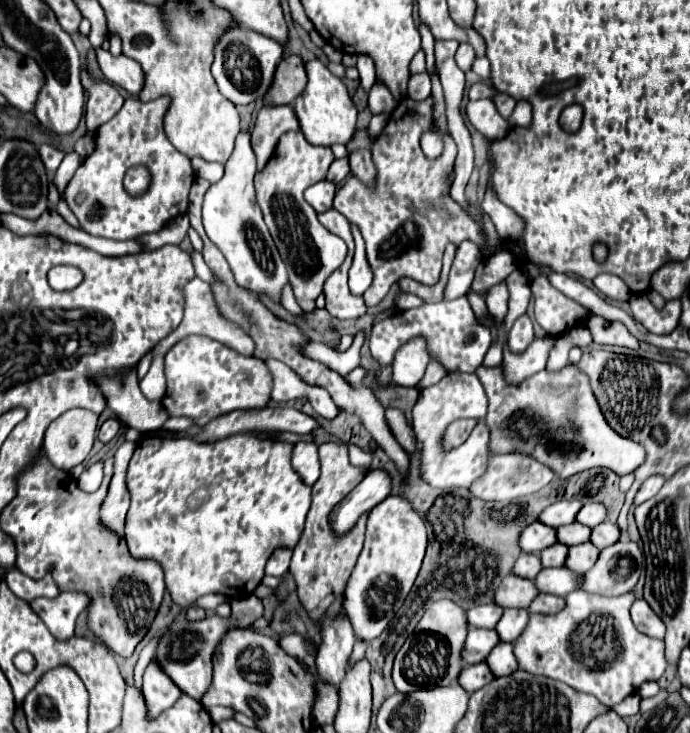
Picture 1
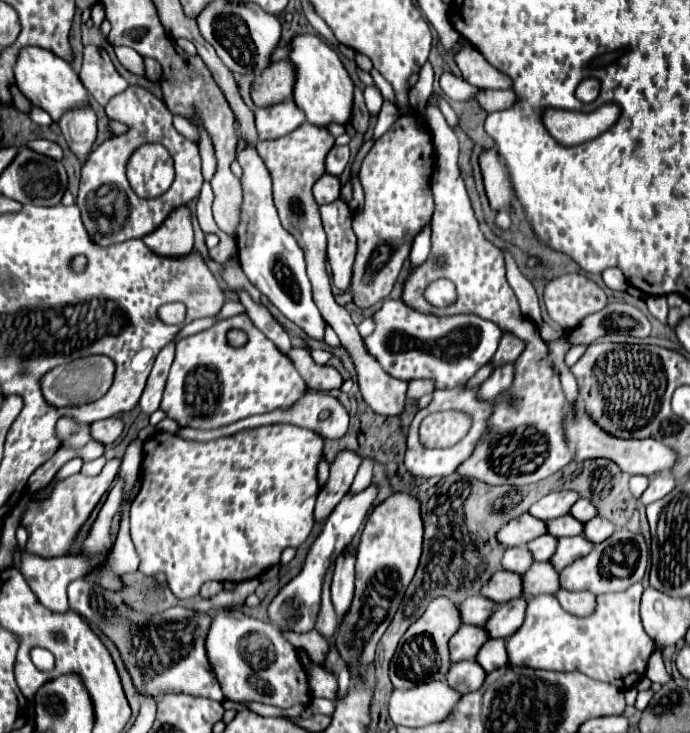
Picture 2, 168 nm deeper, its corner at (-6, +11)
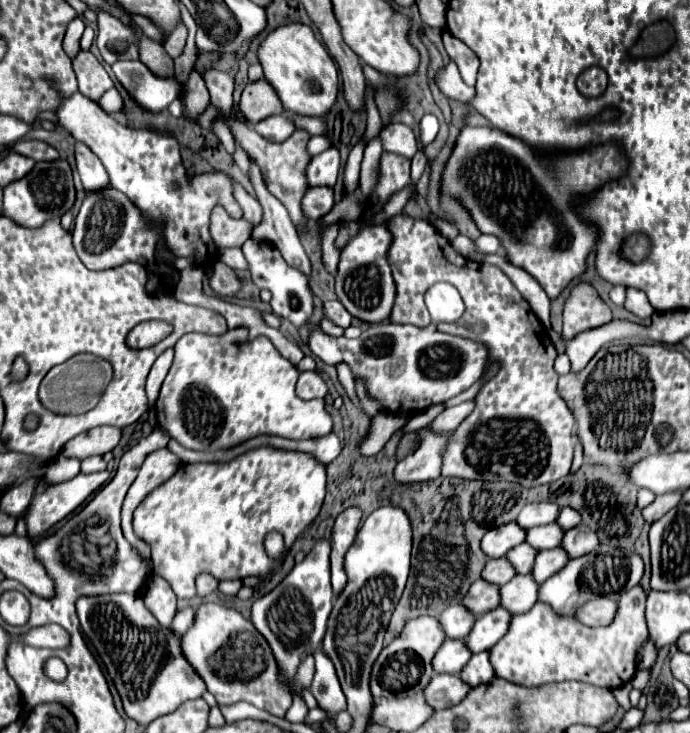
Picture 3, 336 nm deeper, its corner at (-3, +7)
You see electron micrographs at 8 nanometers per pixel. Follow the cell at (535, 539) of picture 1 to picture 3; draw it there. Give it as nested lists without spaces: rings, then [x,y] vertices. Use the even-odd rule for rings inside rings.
[[[509,522],[503,526],[489,528],[481,540],[481,548],[489,558],[501,558],[511,548],[523,544],[525,536],[527,536],[525,528],[521,528],[517,522]]]

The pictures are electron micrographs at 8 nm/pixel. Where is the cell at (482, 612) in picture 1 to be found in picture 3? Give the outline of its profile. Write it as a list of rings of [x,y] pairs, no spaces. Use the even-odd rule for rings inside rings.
[[[453,604],[451,608],[443,610],[439,620],[443,620],[443,630],[447,638],[467,638],[467,632],[471,632],[477,616],[463,608],[463,604]]]

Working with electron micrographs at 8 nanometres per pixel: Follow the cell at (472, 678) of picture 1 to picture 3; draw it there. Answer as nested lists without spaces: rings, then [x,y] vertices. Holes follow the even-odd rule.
[[[437,674],[425,688],[425,696],[427,696],[427,702],[435,710],[443,710],[453,704],[459,704],[469,694],[469,690],[471,690],[471,686],[467,682],[463,682],[459,676]]]

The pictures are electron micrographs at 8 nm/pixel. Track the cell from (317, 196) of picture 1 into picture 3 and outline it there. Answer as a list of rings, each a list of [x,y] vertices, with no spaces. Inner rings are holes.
[[[309,188],[303,196],[303,214],[311,220],[323,218],[333,208],[333,188]]]

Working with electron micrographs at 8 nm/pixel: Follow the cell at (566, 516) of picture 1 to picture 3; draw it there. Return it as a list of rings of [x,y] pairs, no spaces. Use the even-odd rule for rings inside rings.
[[[533,502],[533,504],[527,504],[517,522],[521,528],[529,530],[533,526],[541,526],[541,524],[549,524],[549,522],[555,522],[559,516],[559,506],[553,504],[553,502]]]

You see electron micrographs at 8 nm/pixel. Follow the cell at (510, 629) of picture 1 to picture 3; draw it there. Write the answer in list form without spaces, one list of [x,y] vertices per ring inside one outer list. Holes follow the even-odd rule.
[[[499,606],[477,618],[477,622],[475,622],[473,630],[469,632],[469,636],[465,638],[465,642],[473,654],[491,650],[495,646],[495,642],[507,634],[509,624],[511,624],[511,614],[503,606]]]

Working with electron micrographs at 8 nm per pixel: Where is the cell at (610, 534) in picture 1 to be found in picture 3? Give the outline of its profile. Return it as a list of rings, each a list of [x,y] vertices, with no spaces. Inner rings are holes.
[[[579,524],[567,530],[567,536],[563,536],[561,546],[567,550],[569,558],[577,558],[595,550],[599,546],[599,538],[595,532],[591,532],[591,528],[587,528],[585,524]]]

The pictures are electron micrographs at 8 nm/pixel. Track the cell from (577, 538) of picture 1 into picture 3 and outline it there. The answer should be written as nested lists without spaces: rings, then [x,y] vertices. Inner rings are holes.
[[[553,522],[553,524],[535,526],[535,528],[527,530],[527,542],[537,550],[549,550],[549,548],[557,548],[561,544],[563,534],[565,534],[565,530],[559,528],[557,522]]]

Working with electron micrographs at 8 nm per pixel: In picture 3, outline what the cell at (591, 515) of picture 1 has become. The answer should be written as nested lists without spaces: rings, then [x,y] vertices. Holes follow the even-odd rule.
[[[561,508],[557,522],[559,522],[561,528],[569,530],[569,528],[575,528],[575,526],[581,524],[581,516],[579,516],[579,512],[573,510],[573,508]]]

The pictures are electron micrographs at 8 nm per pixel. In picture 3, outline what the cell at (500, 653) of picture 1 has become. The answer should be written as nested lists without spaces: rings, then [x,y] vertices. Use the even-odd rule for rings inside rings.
[[[479,652],[473,654],[473,658],[467,662],[467,666],[461,672],[463,680],[467,680],[467,684],[471,686],[479,686],[479,684],[487,684],[489,680],[493,680],[495,670],[489,662],[489,652]]]

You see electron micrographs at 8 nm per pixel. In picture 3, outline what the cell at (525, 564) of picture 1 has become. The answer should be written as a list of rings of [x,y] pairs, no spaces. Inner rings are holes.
[[[503,556],[503,558],[491,558],[491,560],[487,562],[487,566],[483,568],[483,580],[493,582],[493,584],[497,584],[497,586],[507,584],[515,574],[517,574],[517,572],[515,572],[513,564],[511,564],[509,558],[505,558],[505,556]]]

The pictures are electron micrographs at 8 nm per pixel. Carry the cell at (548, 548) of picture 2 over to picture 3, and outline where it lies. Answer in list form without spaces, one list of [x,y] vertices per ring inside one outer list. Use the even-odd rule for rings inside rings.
[[[527,542],[519,544],[515,550],[511,550],[507,554],[507,558],[511,560],[511,564],[515,564],[517,574],[529,574],[533,570],[535,556],[537,556],[537,550],[531,548],[531,544],[527,544]]]

